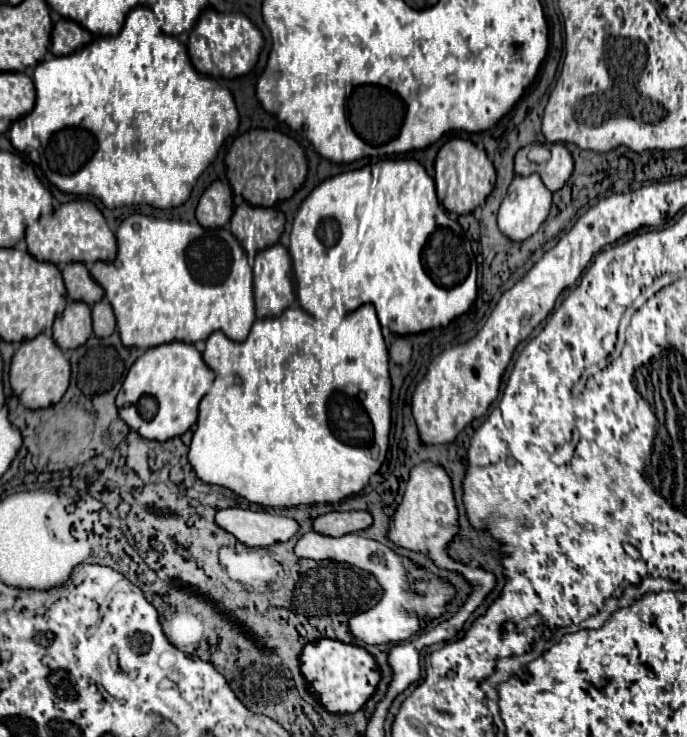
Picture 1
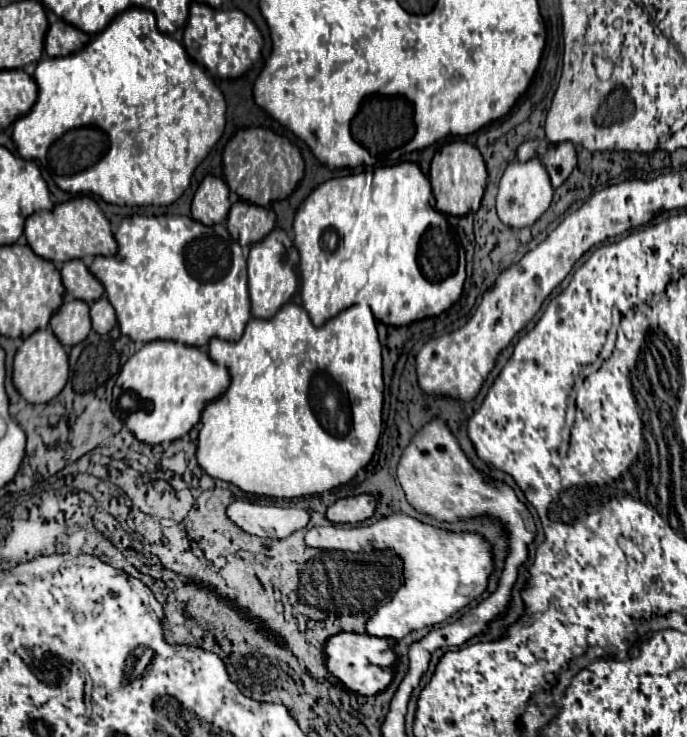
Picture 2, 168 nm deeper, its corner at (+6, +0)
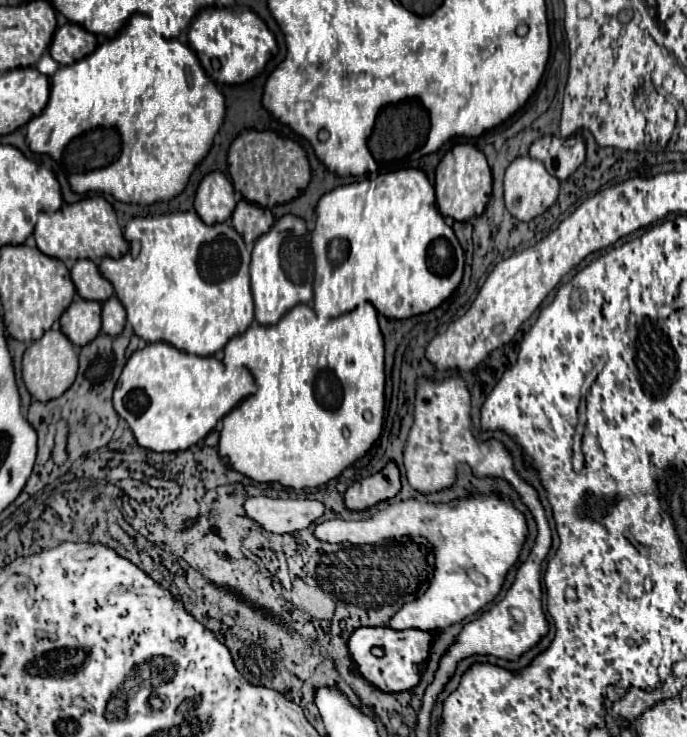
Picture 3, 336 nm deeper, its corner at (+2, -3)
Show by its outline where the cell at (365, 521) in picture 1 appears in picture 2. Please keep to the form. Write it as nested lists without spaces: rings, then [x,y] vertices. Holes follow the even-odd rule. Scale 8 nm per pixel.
[[[358,494],[350,498],[340,498],[328,508],[328,520],[336,524],[356,524],[364,522],[374,514],[378,496],[374,494]]]

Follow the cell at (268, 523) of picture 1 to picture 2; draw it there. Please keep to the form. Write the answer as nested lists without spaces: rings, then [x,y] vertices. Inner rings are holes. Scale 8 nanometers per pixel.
[[[236,500],[228,506],[228,518],[248,534],[264,538],[286,538],[292,532],[304,528],[310,520],[310,514],[304,508],[262,506]]]

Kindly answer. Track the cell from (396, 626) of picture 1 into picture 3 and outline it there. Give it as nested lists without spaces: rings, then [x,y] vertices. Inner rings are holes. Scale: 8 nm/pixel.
[[[474,495],[438,505],[408,499],[392,503],[388,509],[382,509],[364,521],[330,519],[314,529],[316,539],[326,543],[372,545],[386,539],[402,539],[404,535],[424,537],[432,543],[434,579],[422,597],[402,605],[402,609],[388,621],[388,627],[394,631],[446,629],[480,611],[500,593],[506,573],[518,561],[526,533],[528,527],[524,515],[516,511],[508,499],[488,495]]]

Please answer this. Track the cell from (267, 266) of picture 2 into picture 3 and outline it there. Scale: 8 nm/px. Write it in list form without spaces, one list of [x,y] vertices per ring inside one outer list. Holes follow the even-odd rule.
[[[284,215],[272,225],[270,233],[264,233],[254,243],[251,254],[250,282],[256,321],[260,325],[274,325],[294,305],[308,303],[312,299],[312,277],[314,259],[310,251],[310,231],[302,219]]]

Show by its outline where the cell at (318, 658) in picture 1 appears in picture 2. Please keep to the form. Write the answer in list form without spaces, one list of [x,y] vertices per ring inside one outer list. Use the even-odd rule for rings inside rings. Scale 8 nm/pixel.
[[[340,632],[332,638],[328,638],[324,652],[326,652],[326,664],[328,670],[344,684],[346,690],[372,696],[378,692],[384,692],[386,686],[394,678],[394,666],[396,666],[396,640],[392,638],[376,638],[370,634],[354,634],[354,632]]]

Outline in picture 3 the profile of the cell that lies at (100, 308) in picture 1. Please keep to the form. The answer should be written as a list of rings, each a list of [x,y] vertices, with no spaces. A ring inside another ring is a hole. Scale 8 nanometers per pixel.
[[[116,295],[102,303],[102,331],[108,335],[118,335],[126,325],[126,311]]]

